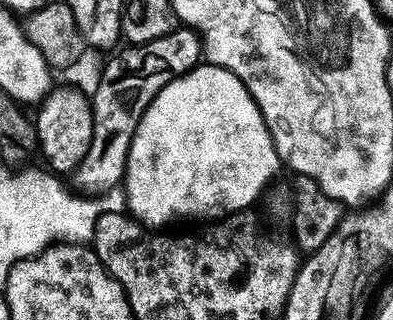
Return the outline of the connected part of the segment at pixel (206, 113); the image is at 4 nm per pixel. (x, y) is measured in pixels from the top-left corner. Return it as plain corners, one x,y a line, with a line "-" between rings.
202,63
163,86
141,116
133,135
131,153
132,219
150,229
161,230
164,224
181,220
184,216
217,216
220,212
237,212
259,200
277,164
279,157
271,134
243,82
217,64

